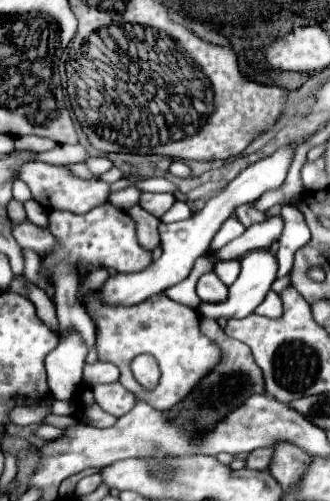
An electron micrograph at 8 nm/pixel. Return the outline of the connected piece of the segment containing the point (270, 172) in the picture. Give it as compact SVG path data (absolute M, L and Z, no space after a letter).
M284 145L280 147L274 155L246 167L234 181L230 181L216 197L212 197L206 207L198 213L194 213L190 219L186 221L178 221L178 223L160 223L158 227L158 233L160 233L160 241L162 241L162 257L158 261L154 261L150 267L146 267L144 271L138 271L138 273L118 273L116 277L110 277L102 287L102 297L106 303L114 305L114 303L140 303L152 295L158 295L158 293L164 293L166 289L170 289L172 285L184 281L196 261L198 255L206 253L210 249L210 243L212 243L212 237L216 235L216 231L222 227L222 223L236 211L238 205L242 203L252 203L256 199L260 199L260 195L264 191L270 191L270 189L278 189L288 173L288 167L292 163L292 157L294 157L294 147L296 145Z

